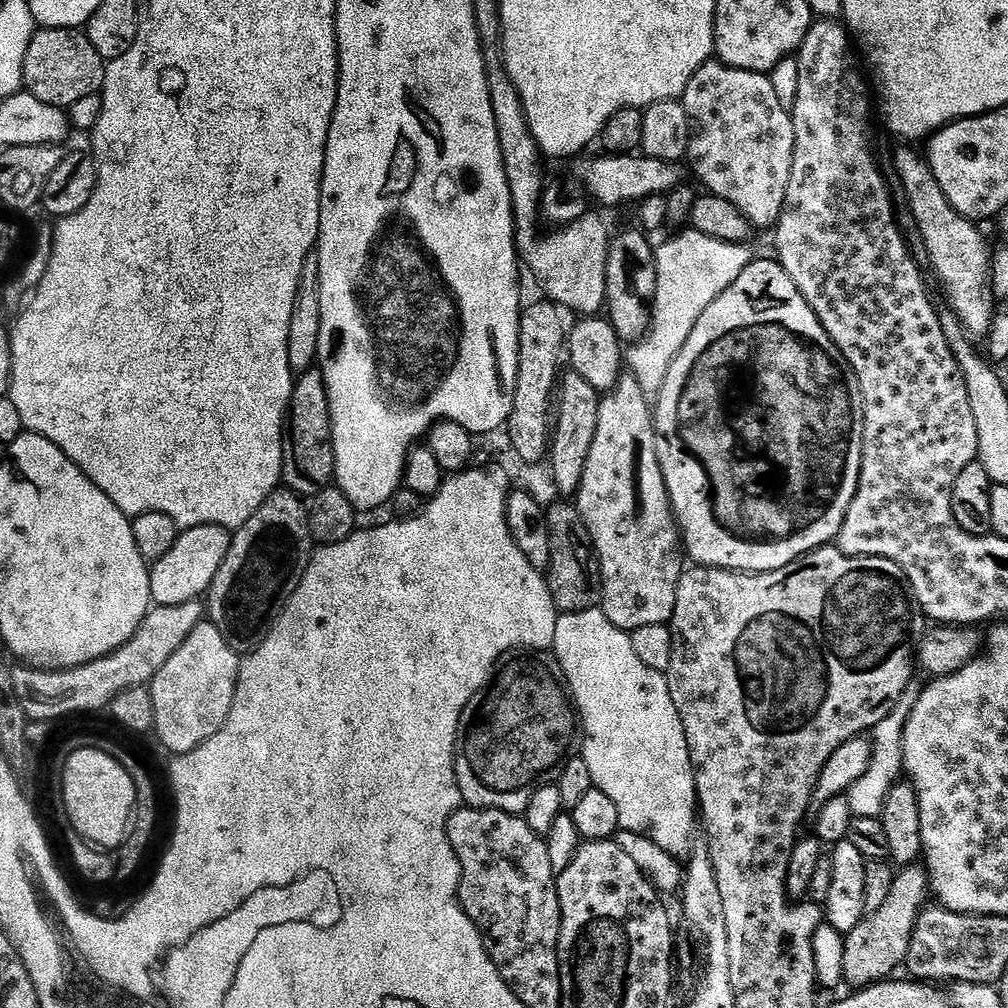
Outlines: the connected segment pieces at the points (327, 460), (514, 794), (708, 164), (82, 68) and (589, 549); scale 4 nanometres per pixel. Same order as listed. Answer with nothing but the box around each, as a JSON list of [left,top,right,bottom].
[[283,366,336,498],[456,650,582,814],[682,58,794,229],[24,28,106,110],[546,502,602,613]]

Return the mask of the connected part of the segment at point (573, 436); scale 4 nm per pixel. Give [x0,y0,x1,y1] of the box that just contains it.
[550,370,601,497]

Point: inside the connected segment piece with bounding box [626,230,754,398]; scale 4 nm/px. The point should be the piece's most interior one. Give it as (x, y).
(692, 269)

